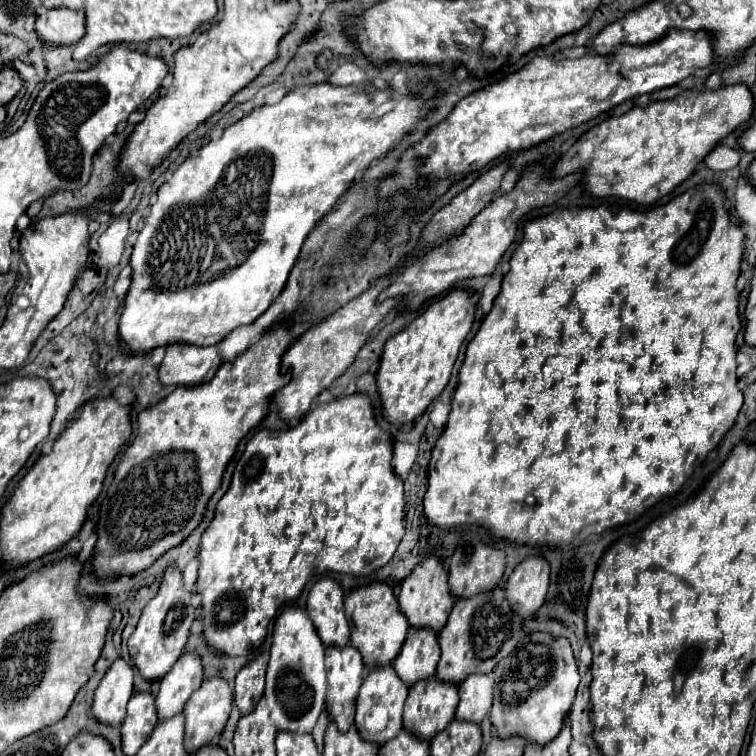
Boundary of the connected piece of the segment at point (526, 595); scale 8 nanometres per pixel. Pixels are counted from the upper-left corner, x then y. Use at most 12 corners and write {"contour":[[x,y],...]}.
{"contour":[[523,559],[505,583],[521,617],[545,601],[549,563]]}

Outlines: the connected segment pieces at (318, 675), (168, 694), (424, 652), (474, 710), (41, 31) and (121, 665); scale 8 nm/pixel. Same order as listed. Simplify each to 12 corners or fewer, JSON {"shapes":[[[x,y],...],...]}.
{"shapes":[[[307,609],[273,627],[265,699],[279,731],[311,733],[327,671]],[[183,653],[161,679],[155,707],[159,719],[183,711],[203,681],[203,659]],[[411,627],[393,661],[407,685],[435,675],[439,641]],[[491,675],[459,683],[455,717],[481,723],[493,701]],[[39,7],[35,33],[71,45],[85,33],[81,13]],[[115,659],[95,689],[93,715],[109,725],[125,719],[133,667]]]}

